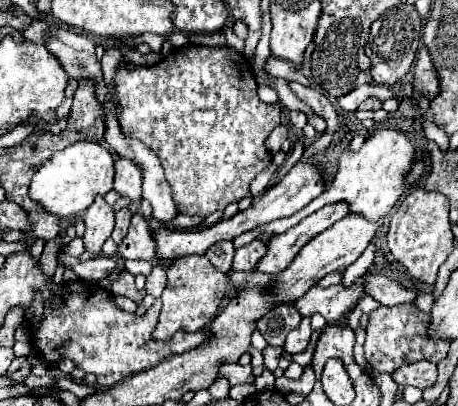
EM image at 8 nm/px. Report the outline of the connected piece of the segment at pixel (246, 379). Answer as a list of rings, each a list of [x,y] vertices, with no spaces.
[[[234,363],[234,365],[220,365],[220,375],[218,377],[224,377],[224,379],[228,379],[228,383],[230,383],[230,387],[232,385],[240,385],[240,383],[252,383],[254,381],[254,375],[252,375],[252,367],[248,365],[248,367],[242,367],[242,365],[238,365],[238,363]]]

